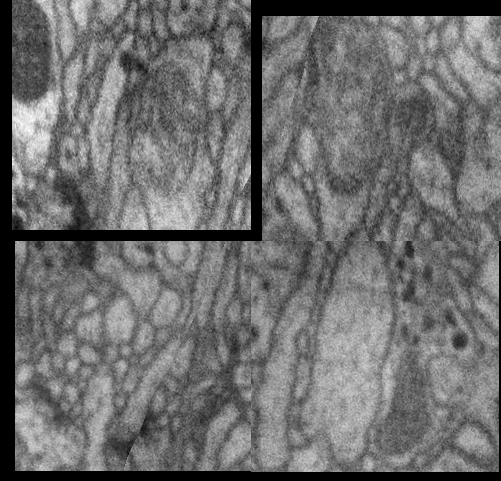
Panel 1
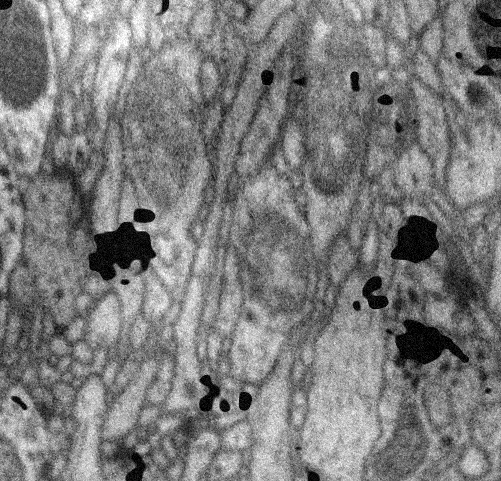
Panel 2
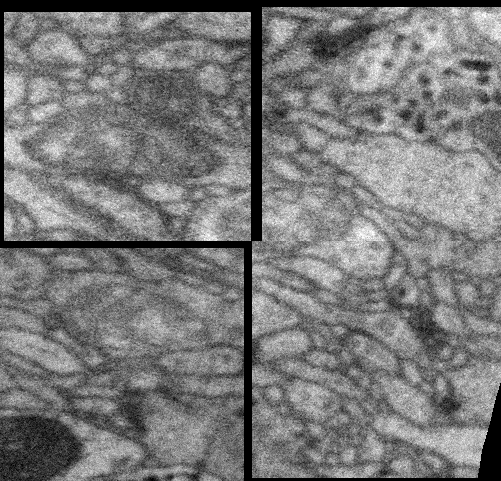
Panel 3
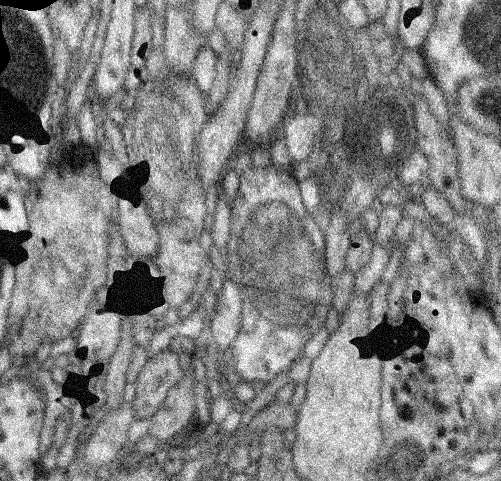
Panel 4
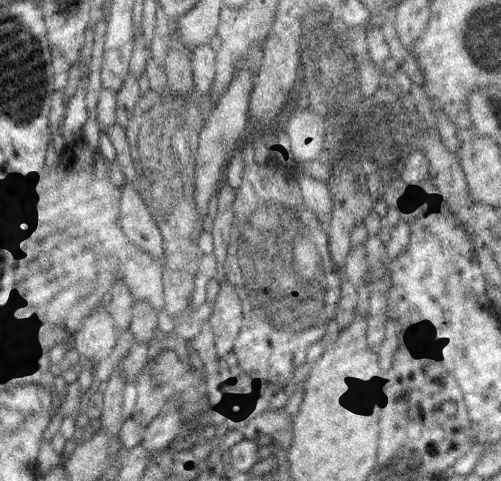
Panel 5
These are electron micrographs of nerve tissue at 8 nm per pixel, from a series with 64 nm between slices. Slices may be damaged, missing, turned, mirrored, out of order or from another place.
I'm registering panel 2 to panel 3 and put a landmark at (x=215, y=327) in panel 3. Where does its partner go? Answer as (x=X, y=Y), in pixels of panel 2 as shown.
(x=168, y=226)

